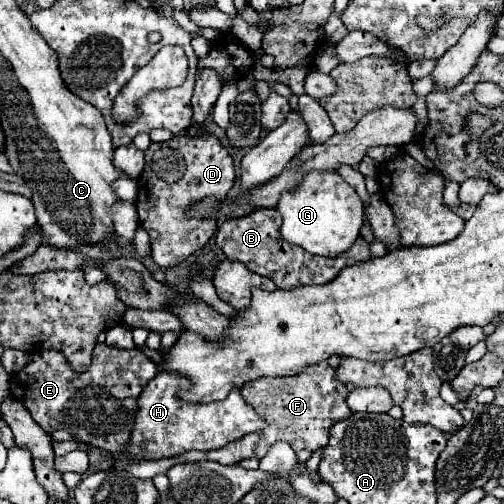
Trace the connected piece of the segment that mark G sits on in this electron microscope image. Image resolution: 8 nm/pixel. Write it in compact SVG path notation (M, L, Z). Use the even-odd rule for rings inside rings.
M312 171L294 191L282 195L278 211L284 219L280 229L284 241L322 257L346 253L360 235L365 220L361 198L338 173Z

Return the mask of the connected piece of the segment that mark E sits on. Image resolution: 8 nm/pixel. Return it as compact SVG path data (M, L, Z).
M96 343L92 365L84 373L72 373L64 355L50 349L30 355L28 365L10 375L10 393L32 413L32 419L46 433L66 429L76 441L116 453L130 441L138 397L156 373L158 367L138 349L124 351Z

